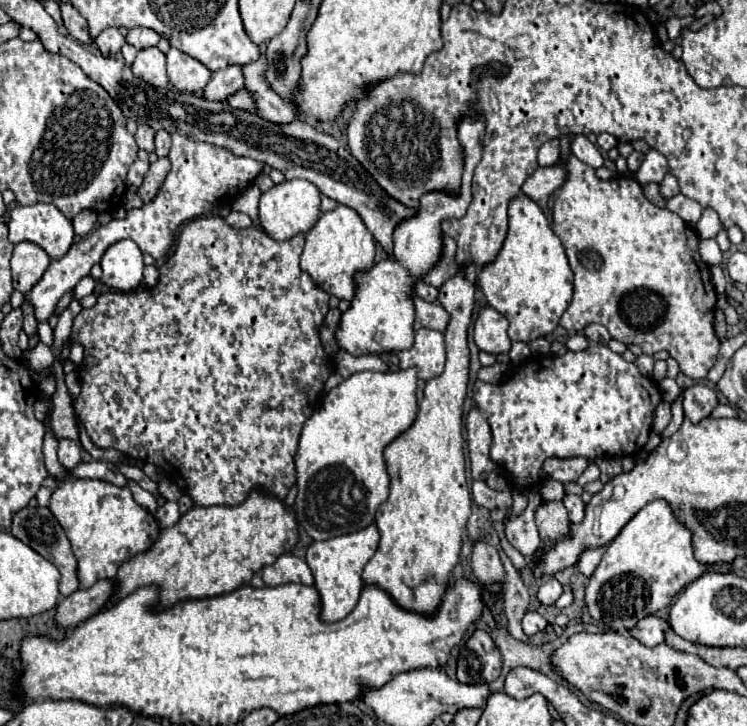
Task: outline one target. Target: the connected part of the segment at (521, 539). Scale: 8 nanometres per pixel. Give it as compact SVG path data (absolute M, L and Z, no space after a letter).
M530 490L527 509L521 515L517 515L517 517L507 515L507 519L503 521L507 541L521 555L525 555L527 559L533 557L533 553L541 545L541 539L539 539L539 533L537 533L537 527L535 527L535 521L533 521L533 509L537 509L542 502L543 499L540 493L535 490Z

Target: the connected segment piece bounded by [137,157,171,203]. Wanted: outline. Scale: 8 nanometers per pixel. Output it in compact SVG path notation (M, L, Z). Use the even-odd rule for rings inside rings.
M167 157L157 159L155 163L151 163L151 167L149 167L145 179L143 179L143 185L137 191L139 197L143 199L143 203L147 203L147 201L151 201L155 197L155 193L159 191L163 179L167 177L169 169L171 169L171 165L169 165L169 159Z

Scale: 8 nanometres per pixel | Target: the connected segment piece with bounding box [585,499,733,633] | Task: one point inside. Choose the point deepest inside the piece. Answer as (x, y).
(651, 560)

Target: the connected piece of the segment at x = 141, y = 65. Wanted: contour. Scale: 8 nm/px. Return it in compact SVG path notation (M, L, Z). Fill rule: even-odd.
M157 47L141 49L137 59L131 65L135 77L147 81L153 87L167 87L167 71L165 71L165 55Z

